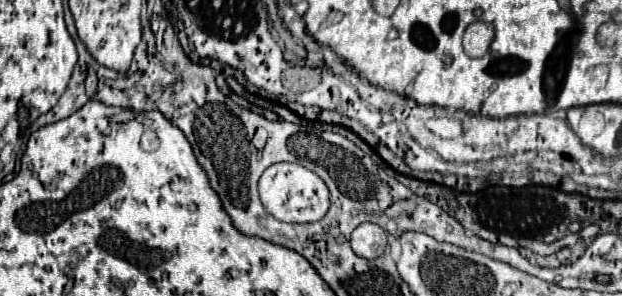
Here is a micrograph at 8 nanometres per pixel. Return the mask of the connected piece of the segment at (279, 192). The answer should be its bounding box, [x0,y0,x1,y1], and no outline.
[258,163,330,223]

